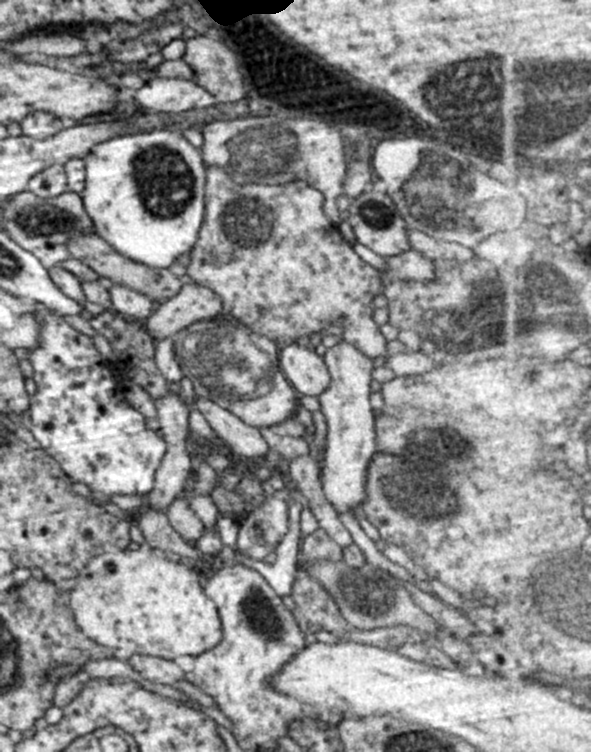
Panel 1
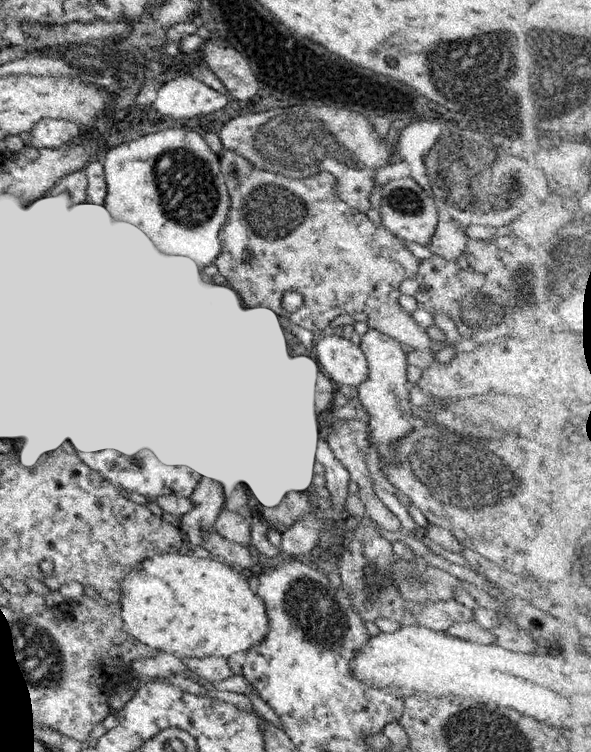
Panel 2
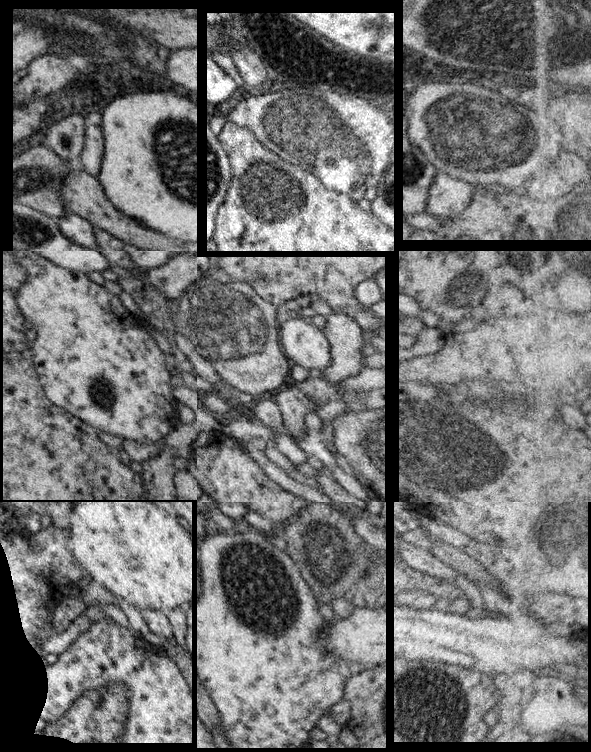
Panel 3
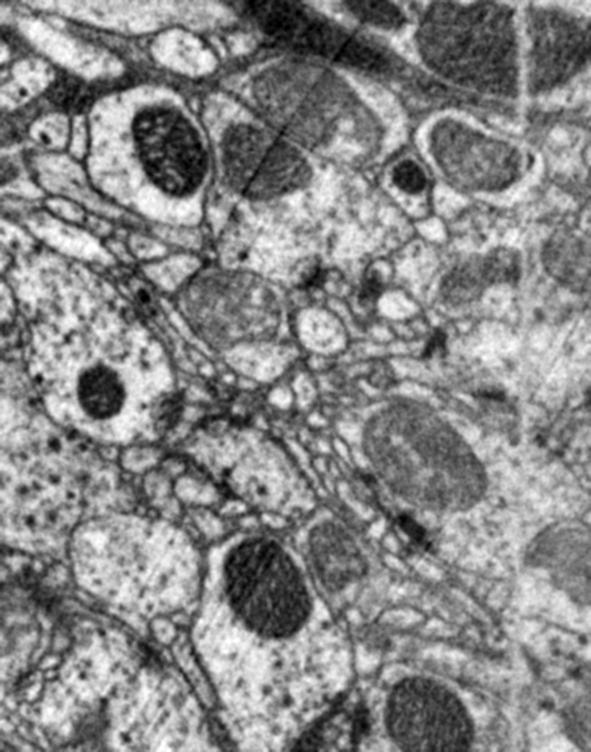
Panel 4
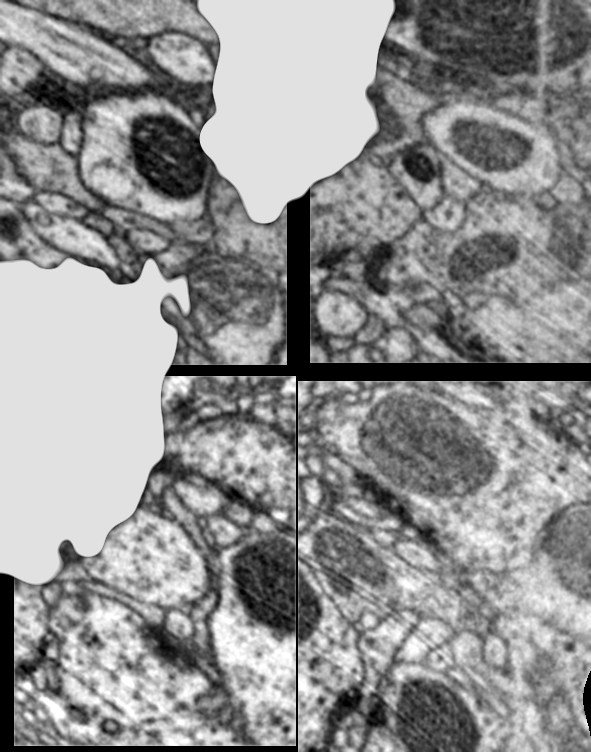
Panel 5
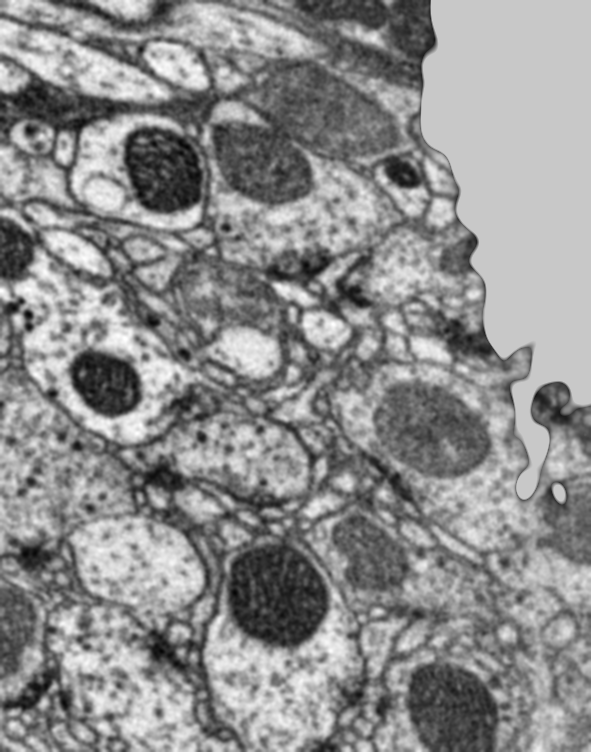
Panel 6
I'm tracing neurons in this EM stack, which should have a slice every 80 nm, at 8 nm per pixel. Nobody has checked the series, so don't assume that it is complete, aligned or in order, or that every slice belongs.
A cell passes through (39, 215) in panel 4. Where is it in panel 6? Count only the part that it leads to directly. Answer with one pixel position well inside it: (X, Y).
(75, 252)

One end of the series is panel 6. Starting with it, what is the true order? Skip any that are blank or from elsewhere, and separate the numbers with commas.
6, 5, 4, 3, 2, 1

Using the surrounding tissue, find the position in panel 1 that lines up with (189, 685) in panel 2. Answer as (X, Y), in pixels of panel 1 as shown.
(131, 683)

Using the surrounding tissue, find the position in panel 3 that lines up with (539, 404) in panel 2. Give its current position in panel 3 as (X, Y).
(530, 388)

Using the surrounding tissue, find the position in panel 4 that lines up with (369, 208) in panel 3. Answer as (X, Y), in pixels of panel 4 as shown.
(371, 182)

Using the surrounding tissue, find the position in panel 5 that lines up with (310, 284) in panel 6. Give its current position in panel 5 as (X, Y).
(332, 270)

